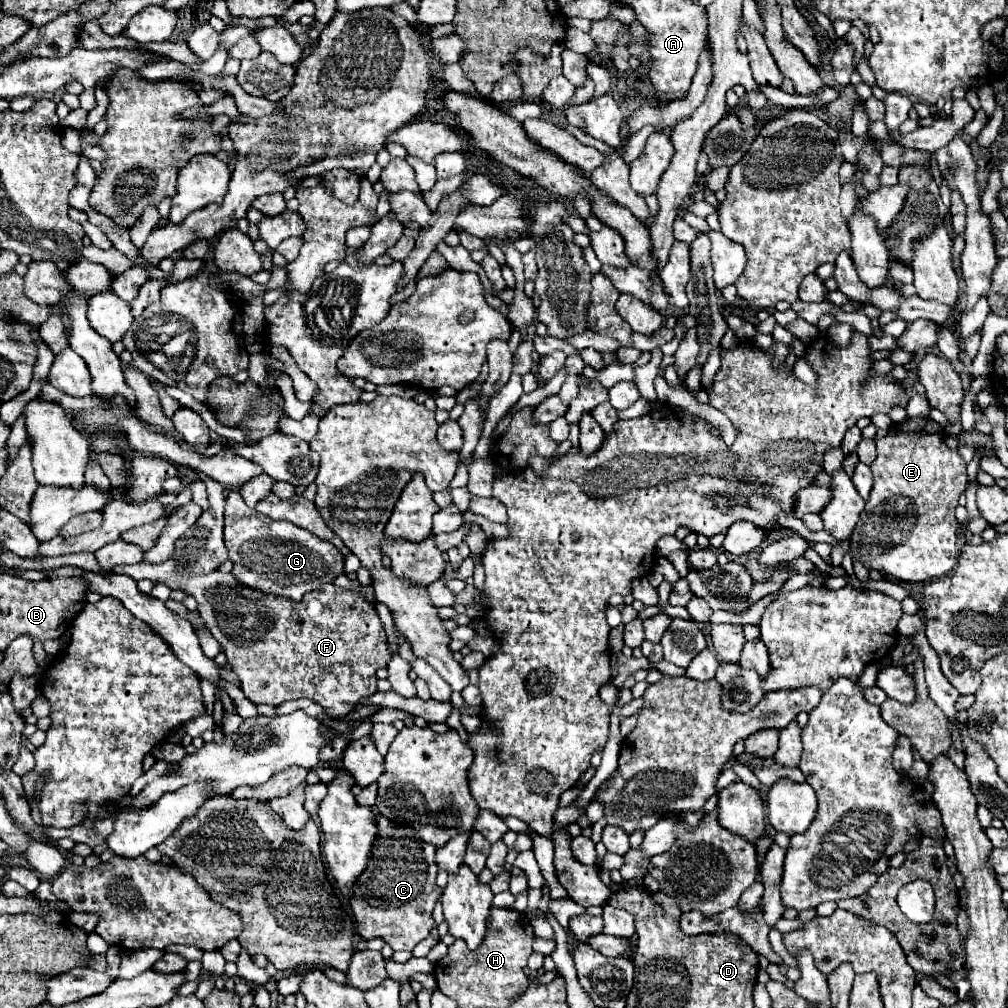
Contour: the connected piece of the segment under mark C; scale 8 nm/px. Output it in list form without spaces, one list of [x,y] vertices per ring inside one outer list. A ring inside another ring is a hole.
[[[376,814],[376,820],[378,820],[378,836],[374,840],[366,870],[354,882],[350,906],[354,910],[358,934],[362,938],[384,938],[392,946],[392,950],[412,950],[420,940],[428,938],[434,926],[432,910],[442,894],[442,890],[436,884],[436,870],[438,870],[434,862],[436,848],[432,844],[426,844],[412,826],[394,824],[392,820],[386,820],[386,816],[382,814]]]

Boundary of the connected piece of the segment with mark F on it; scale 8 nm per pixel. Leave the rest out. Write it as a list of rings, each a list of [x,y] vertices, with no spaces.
[[[166,560],[162,564],[138,562],[134,566],[118,566],[114,572],[126,574],[134,580],[148,578],[154,582],[164,582],[172,590],[182,590],[194,596],[206,628],[220,642],[222,652],[228,656],[228,664],[242,682],[242,692],[254,704],[280,706],[286,700],[310,698],[320,706],[324,706],[330,716],[344,716],[364,696],[376,692],[376,670],[384,668],[390,660],[390,652],[386,646],[386,632],[374,610],[374,604],[372,602],[368,604],[366,598],[358,598],[358,594],[342,590],[334,584],[324,586],[320,590],[312,590],[298,604],[298,602],[286,602],[284,598],[266,598],[256,590],[246,590],[246,586],[236,582],[232,574],[222,574],[222,572],[188,574],[186,568],[174,560]]]

